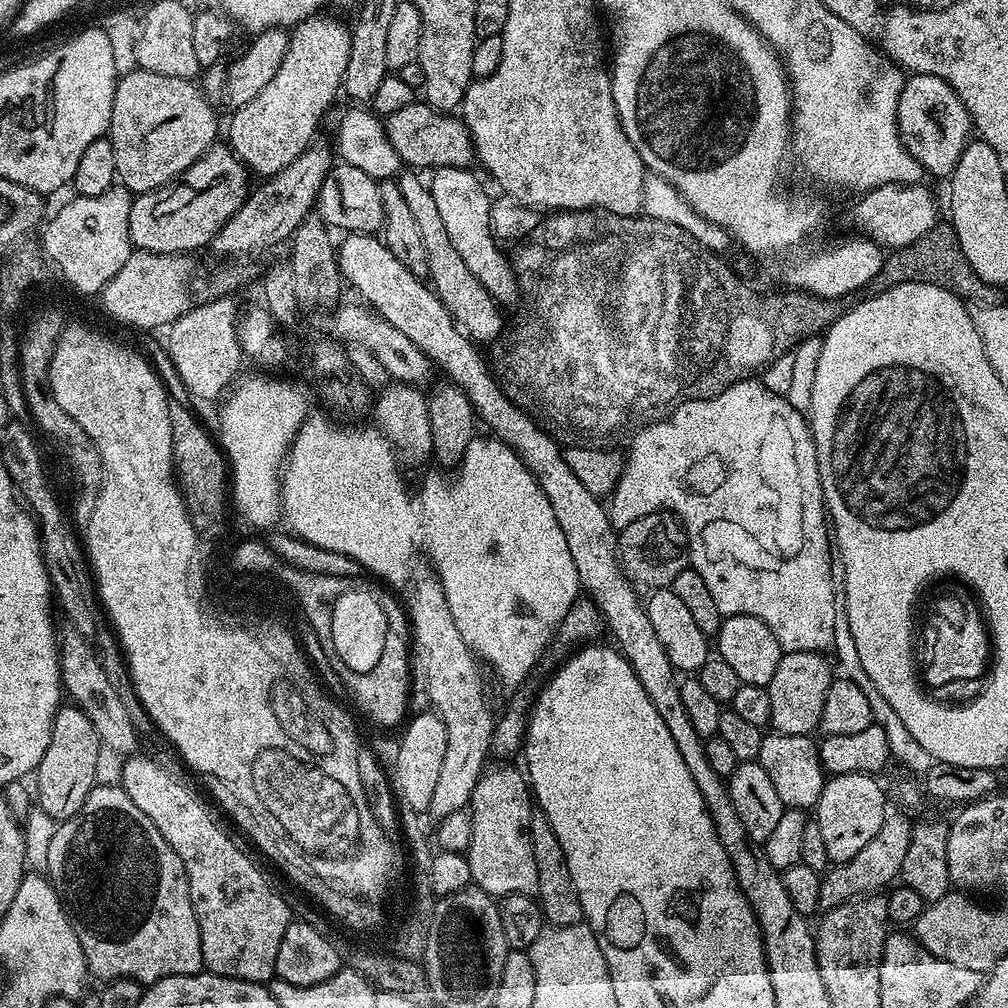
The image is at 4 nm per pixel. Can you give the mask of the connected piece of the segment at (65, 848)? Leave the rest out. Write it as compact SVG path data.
M97 783L77 816L57 823L46 875L68 913L74 934L78 934L89 973L95 979L97 976L103 982L137 980L141 986L147 986L171 976L192 976L204 968L204 959L182 858L158 834L158 826L130 802L123 788L112 784Z

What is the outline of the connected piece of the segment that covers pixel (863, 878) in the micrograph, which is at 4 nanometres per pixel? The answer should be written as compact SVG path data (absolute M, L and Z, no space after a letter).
M885 815L878 834L874 834L874 838L866 842L865 848L858 850L858 854L854 854L854 858L850 858L844 864L837 864L823 873L820 882L820 908L837 908L839 904L847 904L849 900L879 893L876 892L879 888L887 889L893 883L891 880L895 881L899 877L906 850L910 850L913 827L913 821L908 821L904 816Z

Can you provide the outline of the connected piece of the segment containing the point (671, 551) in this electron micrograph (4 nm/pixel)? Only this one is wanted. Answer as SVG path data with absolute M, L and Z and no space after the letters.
M665 511L646 514L646 518L638 518L638 522L630 522L630 526L619 529L616 552L620 555L620 565L628 581L644 594L654 593L660 588L671 588L674 578L678 578L678 574L682 574L682 570L690 564L684 525L679 516Z

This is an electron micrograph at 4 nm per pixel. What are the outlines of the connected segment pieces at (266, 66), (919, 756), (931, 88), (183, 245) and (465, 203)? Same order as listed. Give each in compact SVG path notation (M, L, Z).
M267 28L265 32L257 32L251 37L252 45L237 60L229 59L205 67L202 72L202 91L217 109L235 110L246 106L246 102L254 102L262 89L278 74L278 66L282 66L282 58L286 58L286 46L289 33L282 28Z
M835 544L830 550L831 556L831 585L834 595L834 642L832 643L832 654L836 660L834 662L834 674L837 679L853 682L861 690L869 703L873 723L879 725L880 729L886 734L889 757L904 766L906 769L918 774L918 776L927 775L929 769L934 763L931 754L910 735L910 730L906 729L900 721L898 714L891 709L881 693L875 689L874 682L867 677L866 670L863 669L862 662L859 661L858 650L855 647L854 638L851 637L849 614L846 613L846 564L842 560L842 550Z
M917 72L904 81L904 89L898 98L896 121L900 140L909 154L924 167L931 176L951 177L962 150L967 146L974 129L966 106L954 94L946 80Z
M227 143L213 144L167 190L155 188L152 192L139 193L133 199L130 206L133 249L167 256L207 249L218 230L222 230L228 219L244 205L250 191L248 179L249 173Z
M437 168L431 173L430 189L438 206L439 216L449 240L470 268L474 278L478 278L487 292L502 306L514 303L518 298L518 276L512 271L512 261L490 230L490 210L492 200L486 189L480 185L478 177L468 168Z

